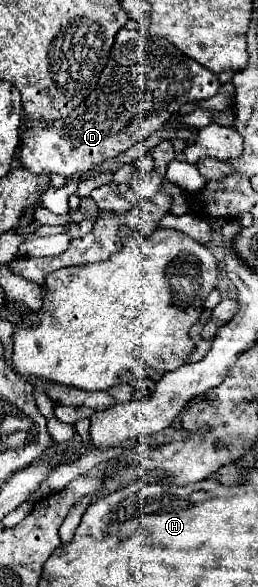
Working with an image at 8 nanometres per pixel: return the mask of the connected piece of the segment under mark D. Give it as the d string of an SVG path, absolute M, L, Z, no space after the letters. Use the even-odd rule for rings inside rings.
M121 29L115 37L115 45L109 55L109 63L105 65L97 87L85 97L85 101L73 109L65 119L57 119L53 123L45 121L29 121L25 133L21 135L21 151L17 155L17 165L35 173L35 175L79 175L89 171L91 167L99 165L109 157L117 157L117 153L125 153L135 143L147 139L155 133L173 113L179 111L185 103L201 101L213 97L221 87L219 77L205 69L203 65L195 63L187 55L183 55L175 45L167 39L151 37L147 31L141 29Z

